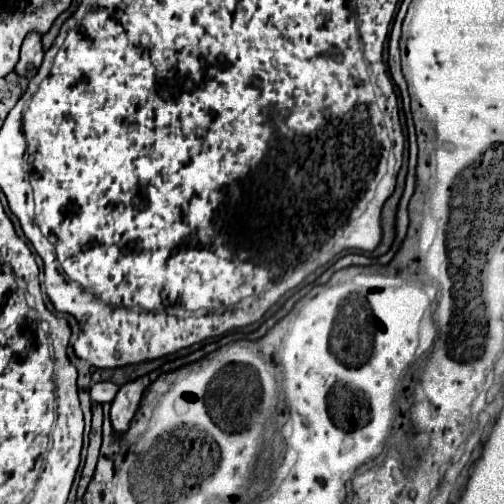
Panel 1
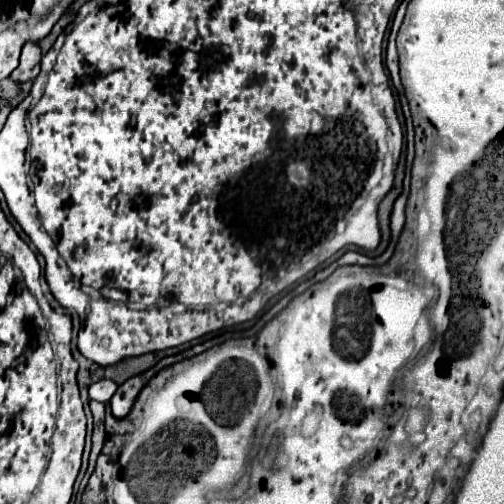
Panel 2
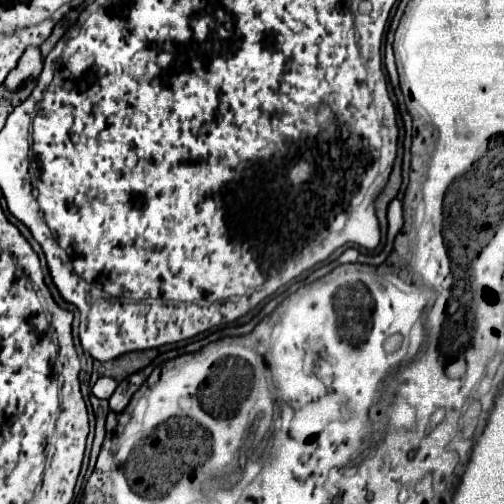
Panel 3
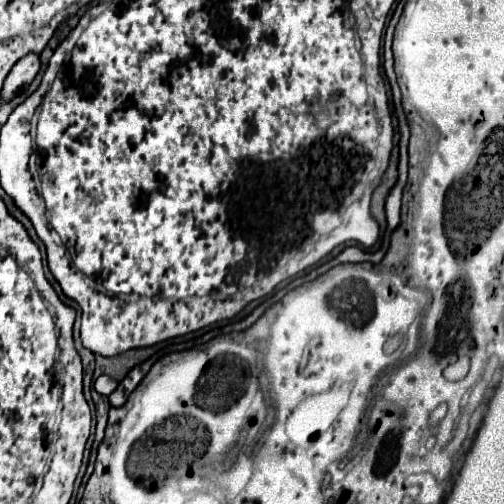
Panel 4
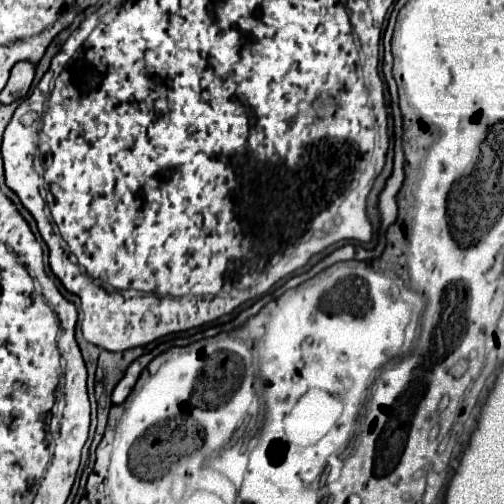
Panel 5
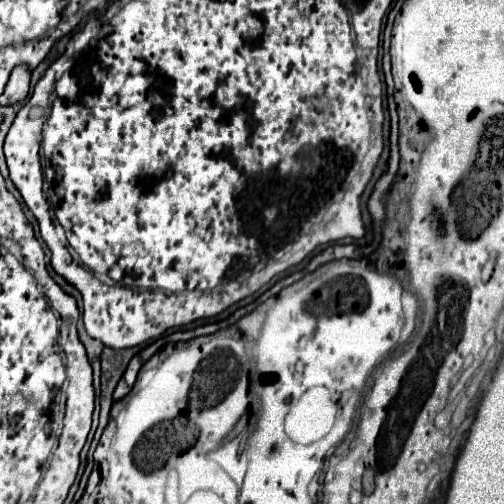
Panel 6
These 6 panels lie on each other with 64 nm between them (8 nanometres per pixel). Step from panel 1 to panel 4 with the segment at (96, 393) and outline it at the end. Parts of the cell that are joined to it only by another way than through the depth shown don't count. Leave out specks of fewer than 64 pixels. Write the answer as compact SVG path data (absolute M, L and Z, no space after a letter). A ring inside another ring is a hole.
M104 374L94 382L96 392L98 392L98 394L102 394L102 396L110 396L110 394L116 390L116 386L118 386L118 382L116 382L116 380L112 380L110 376L104 376Z

